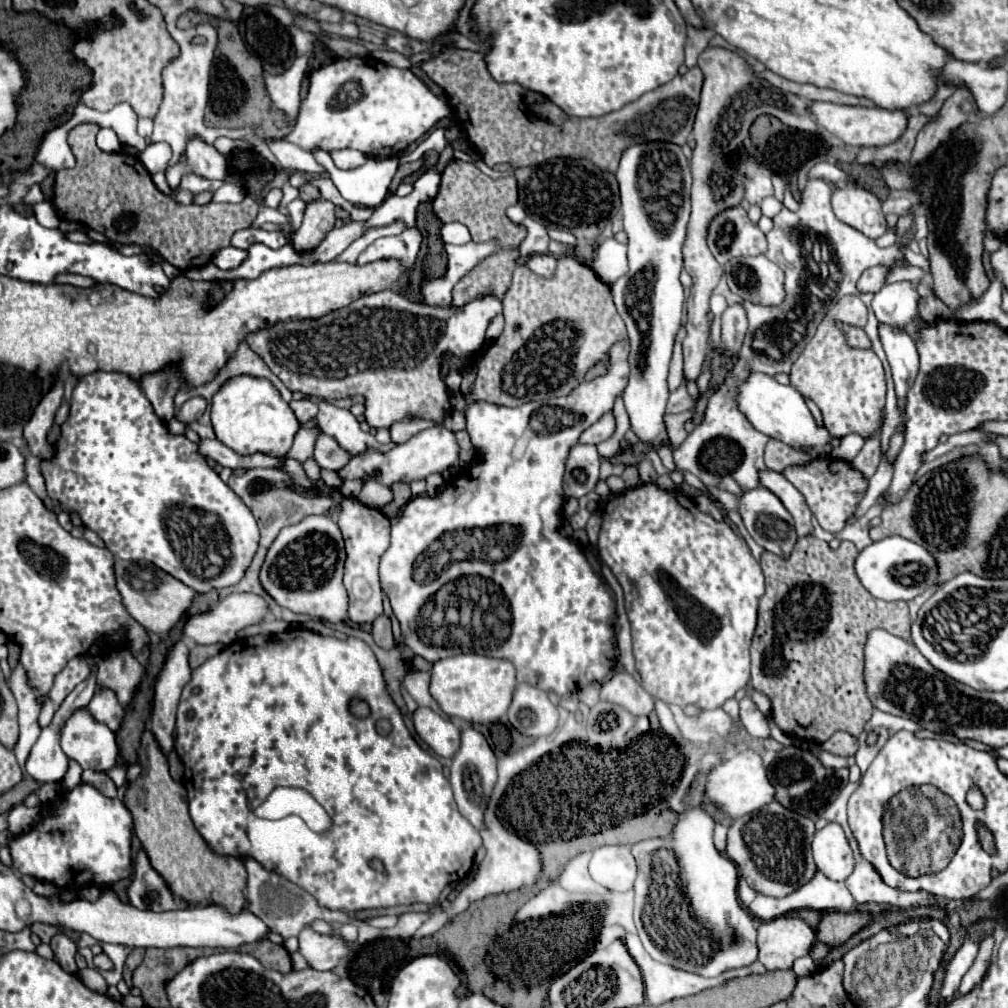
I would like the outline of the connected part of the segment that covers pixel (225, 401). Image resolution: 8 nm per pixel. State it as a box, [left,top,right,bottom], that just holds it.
[211,375,299,457]

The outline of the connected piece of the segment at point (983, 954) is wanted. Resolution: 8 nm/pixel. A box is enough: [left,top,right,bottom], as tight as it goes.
[959,937,993,995]

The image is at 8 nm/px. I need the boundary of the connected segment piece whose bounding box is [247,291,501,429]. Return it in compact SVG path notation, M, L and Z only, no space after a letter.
M383 291L361 297L321 319L273 325L247 337L247 345L291 391L319 399L363 395L371 429L391 429L397 421L415 419L443 425L451 411L443 361L449 355L471 357L481 351L487 325L499 313L501 301L487 295L465 307L439 309Z

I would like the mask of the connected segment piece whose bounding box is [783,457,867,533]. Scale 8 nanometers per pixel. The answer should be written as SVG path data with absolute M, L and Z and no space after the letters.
M819 457L819 459L813 459L805 467L787 467L783 475L805 497L805 501L807 501L811 513L815 515L815 519L819 521L819 525L831 533L839 533L845 527L847 519L855 513L855 509L867 489L867 479L863 479L863 475L859 471L851 469L851 465L847 461L841 461L835 457L829 457L829 463L825 463L825 457Z

